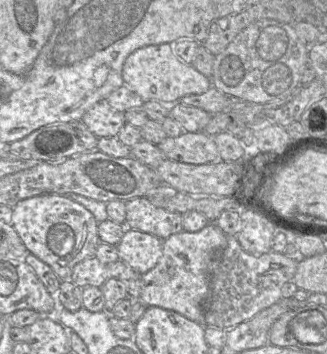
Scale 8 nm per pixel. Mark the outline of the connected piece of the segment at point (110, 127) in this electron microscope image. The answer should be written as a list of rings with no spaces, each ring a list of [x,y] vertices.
[[[106,100],[92,105],[80,120],[97,138],[116,137],[126,123],[123,113],[113,109]]]

